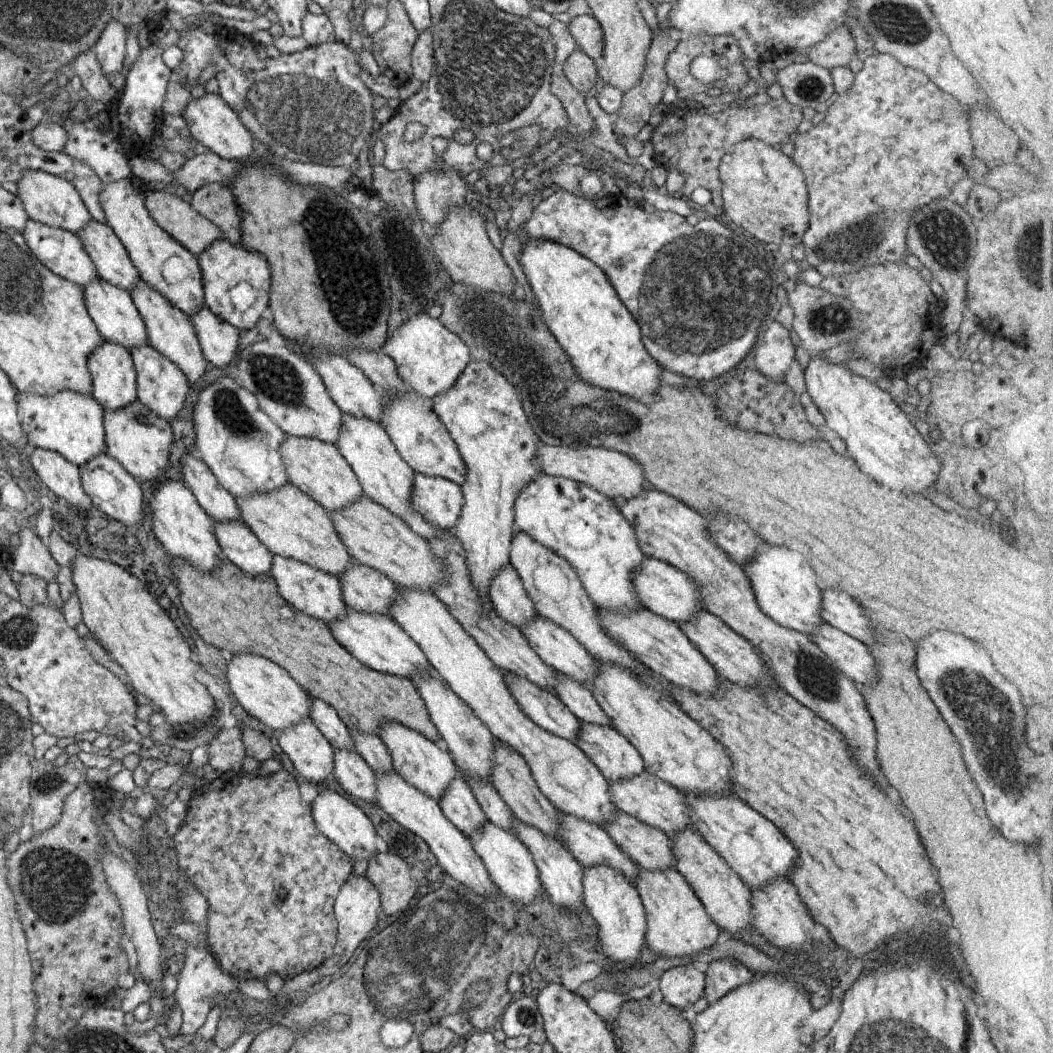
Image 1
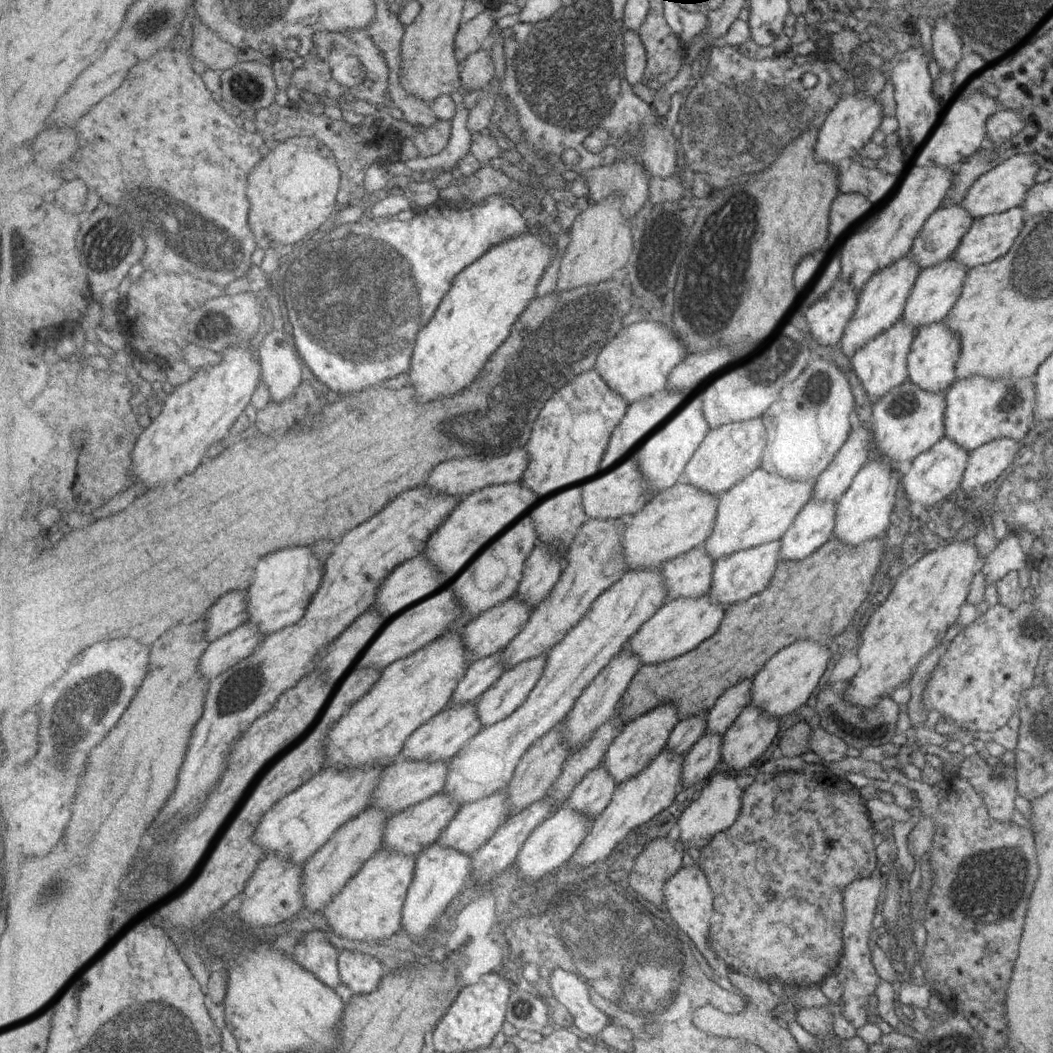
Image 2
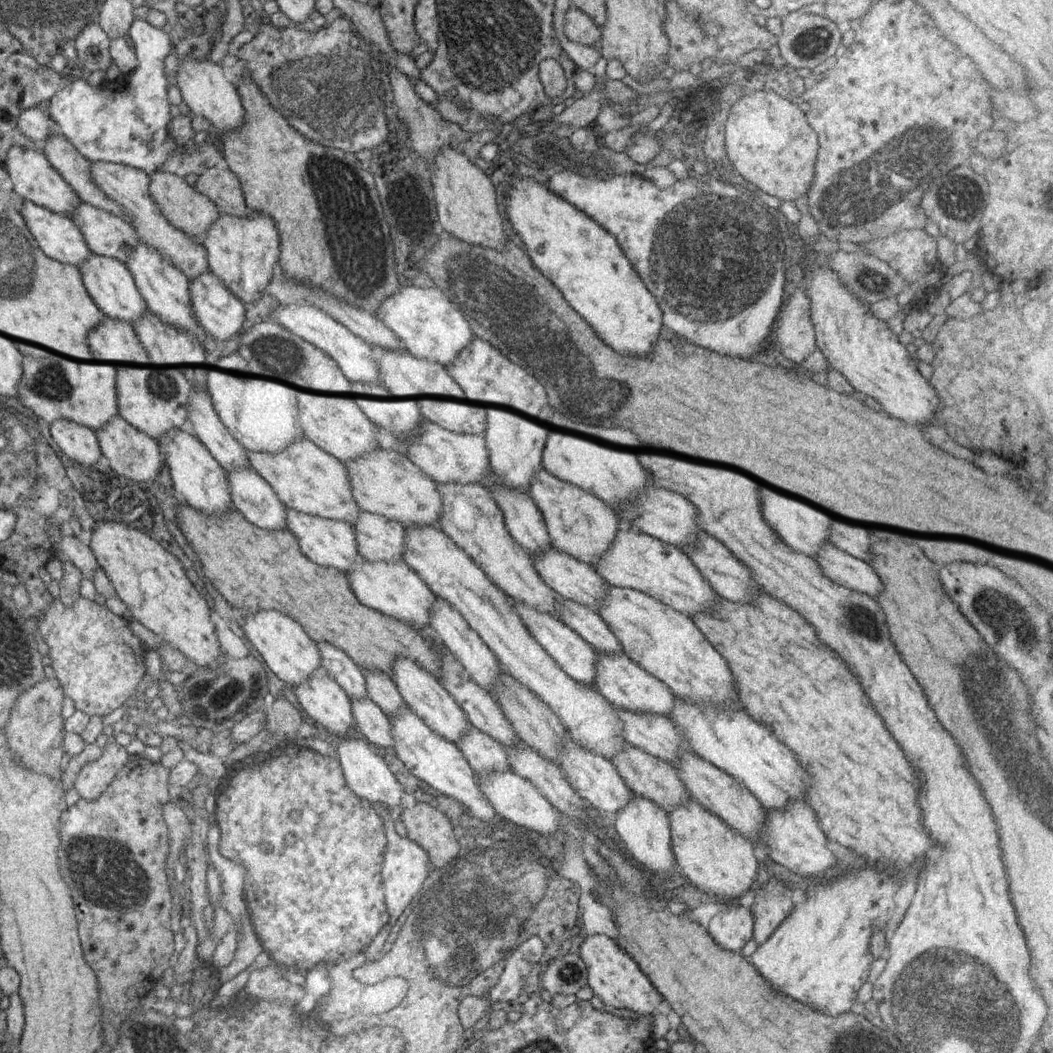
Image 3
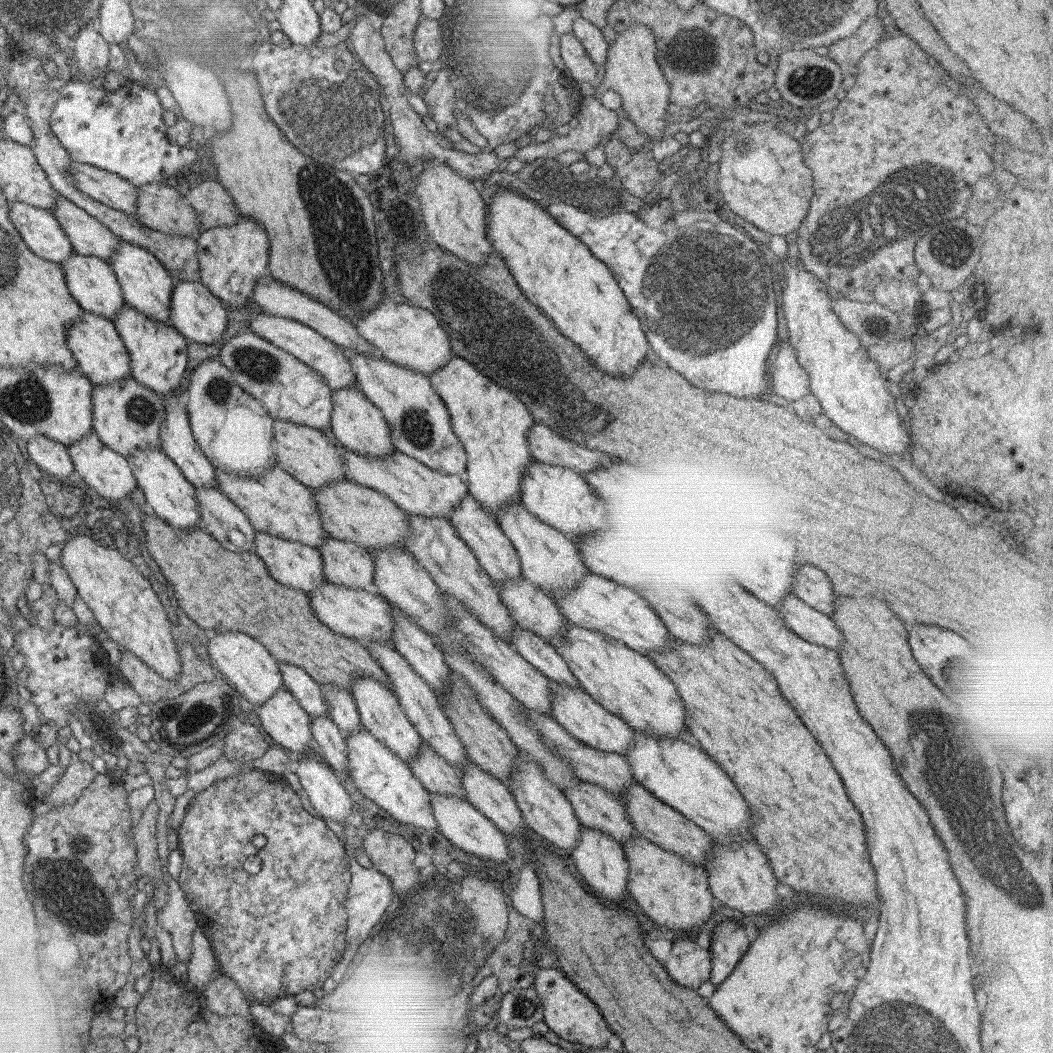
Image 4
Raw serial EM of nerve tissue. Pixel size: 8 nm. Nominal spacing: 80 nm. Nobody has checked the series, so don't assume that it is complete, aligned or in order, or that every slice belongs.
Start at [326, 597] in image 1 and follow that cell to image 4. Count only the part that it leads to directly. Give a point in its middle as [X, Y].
[297, 566]

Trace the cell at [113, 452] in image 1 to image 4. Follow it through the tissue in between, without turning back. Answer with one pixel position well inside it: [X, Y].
[128, 417]

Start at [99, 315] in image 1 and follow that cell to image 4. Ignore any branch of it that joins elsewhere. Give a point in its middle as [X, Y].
[93, 283]

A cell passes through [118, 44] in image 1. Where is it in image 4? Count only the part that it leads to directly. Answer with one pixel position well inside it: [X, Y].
[118, 23]

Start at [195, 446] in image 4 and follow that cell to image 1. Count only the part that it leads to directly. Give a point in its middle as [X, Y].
[221, 506]

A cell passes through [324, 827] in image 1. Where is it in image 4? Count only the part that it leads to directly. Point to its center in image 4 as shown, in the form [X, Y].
[330, 800]

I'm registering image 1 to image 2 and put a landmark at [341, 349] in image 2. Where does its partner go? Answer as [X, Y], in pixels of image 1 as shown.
[717, 343]

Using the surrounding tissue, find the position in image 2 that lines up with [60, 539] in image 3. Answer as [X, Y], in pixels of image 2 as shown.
[1013, 551]

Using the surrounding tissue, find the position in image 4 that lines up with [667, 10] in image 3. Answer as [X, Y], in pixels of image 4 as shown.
[666, 47]

